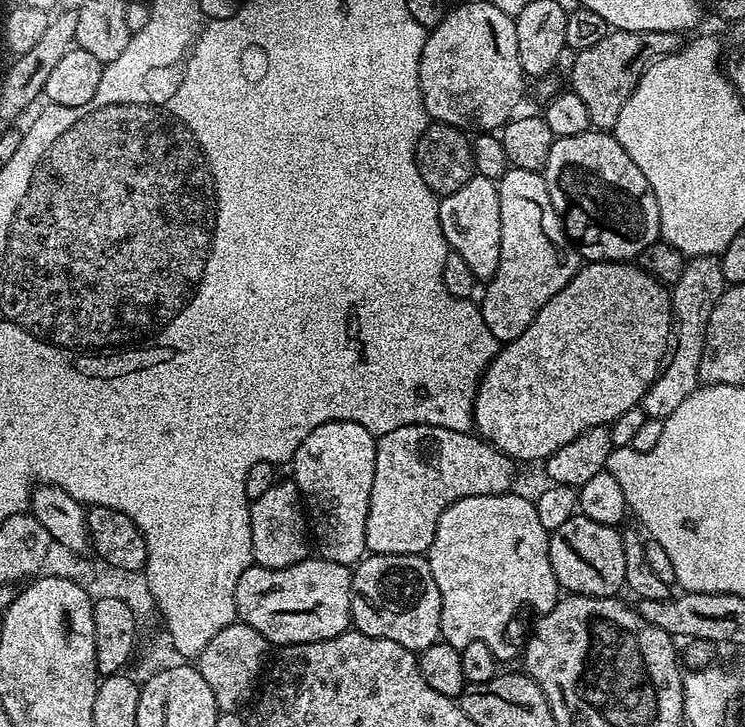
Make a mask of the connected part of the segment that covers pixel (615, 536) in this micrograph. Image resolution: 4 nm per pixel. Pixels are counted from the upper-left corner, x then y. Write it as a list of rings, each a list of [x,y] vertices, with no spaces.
[[[575,514],[557,529],[550,532],[548,549],[550,550],[550,566],[556,575],[556,582],[565,593],[574,596],[616,596],[619,588],[625,587],[626,550],[622,550],[624,537],[619,527],[594,522],[590,518]]]

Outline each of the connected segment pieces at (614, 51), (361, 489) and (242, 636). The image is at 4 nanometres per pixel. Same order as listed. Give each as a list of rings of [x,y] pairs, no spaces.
[[[610,30],[602,42],[597,42],[586,50],[575,53],[572,60],[571,91],[586,102],[590,110],[590,122],[596,130],[615,129],[618,114],[638,86],[642,74],[657,63],[663,56],[679,52],[682,47],[682,36],[679,32],[618,32]]]
[[[335,420],[334,422],[326,422],[322,426],[318,426],[318,430],[310,430],[310,434],[306,434],[306,438],[302,438],[302,446],[298,446],[298,450],[294,450],[292,459],[290,461],[291,479],[295,480],[296,488],[300,491],[301,497],[306,504],[306,516],[310,521],[310,536],[314,541],[314,548],[318,551],[319,559],[329,560],[330,562],[338,562],[339,564],[346,564],[355,566],[364,559],[368,552],[366,546],[366,514],[370,510],[370,490],[374,486],[374,466],[376,465],[376,441],[377,437],[370,430],[366,430],[366,426],[358,426],[358,422],[342,422]]]
[[[238,620],[225,630],[220,630],[200,652],[196,667],[214,692],[216,707],[219,711],[240,710],[239,707],[251,696],[256,682],[258,684],[261,679],[268,651],[270,651],[270,645],[265,636]]]

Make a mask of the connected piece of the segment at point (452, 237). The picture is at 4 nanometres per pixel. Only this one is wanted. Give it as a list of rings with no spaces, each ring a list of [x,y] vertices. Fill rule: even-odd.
[[[473,175],[454,193],[439,197],[438,222],[448,247],[466,262],[480,282],[491,280],[494,270],[498,270],[498,258],[502,254],[502,213],[498,207],[496,185],[497,181]]]

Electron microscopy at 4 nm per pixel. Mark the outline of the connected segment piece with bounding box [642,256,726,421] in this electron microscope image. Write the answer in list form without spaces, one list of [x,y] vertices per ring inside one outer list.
[[[716,256],[691,257],[685,263],[682,278],[678,278],[678,282],[671,285],[674,343],[666,363],[661,367],[655,382],[649,386],[648,393],[644,395],[642,407],[647,419],[664,421],[670,414],[674,414],[674,410],[678,410],[681,402],[686,402],[686,398],[690,398],[690,394],[696,391],[700,384],[706,322],[710,322],[710,310],[714,310],[725,287],[722,266]]]

